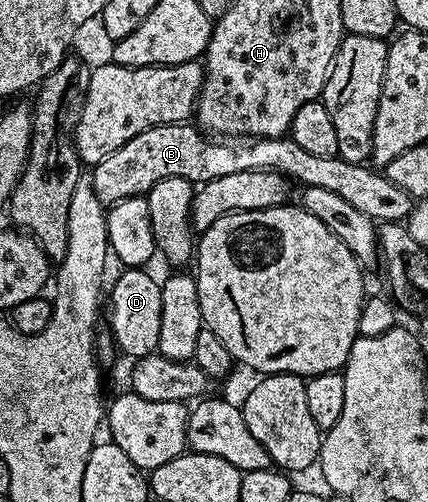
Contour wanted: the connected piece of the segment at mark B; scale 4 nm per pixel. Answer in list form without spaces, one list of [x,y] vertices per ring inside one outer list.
[[[189,122],[185,123],[165,123],[159,127],[148,129],[144,133],[136,133],[136,137],[132,137],[132,141],[128,141],[124,145],[120,145],[120,149],[116,149],[116,153],[111,153],[110,156],[104,157],[104,161],[93,164],[92,171],[94,176],[91,177],[90,183],[94,186],[94,195],[98,198],[97,202],[102,205],[113,205],[124,201],[128,197],[136,197],[137,195],[145,196],[154,186],[160,181],[164,181],[168,177],[184,177],[189,183],[201,185],[212,181],[216,177],[228,177],[228,173],[244,173],[248,169],[260,169],[261,171],[279,171],[281,175],[285,175],[288,179],[297,181],[302,187],[319,187],[320,189],[328,189],[332,193],[340,193],[340,197],[344,197],[344,201],[348,201],[348,205],[355,206],[360,209],[360,213],[364,213],[369,219],[381,221],[382,223],[396,223],[399,221],[406,221],[410,215],[412,200],[408,193],[404,193],[404,189],[399,189],[396,185],[392,185],[392,181],[388,181],[388,177],[381,170],[371,169],[369,166],[361,163],[349,163],[343,159],[338,158],[337,155],[332,157],[316,157],[316,153],[308,153],[308,149],[300,149],[300,145],[296,145],[296,141],[289,137],[281,139],[255,139],[253,137],[214,137],[211,138],[209,134],[203,133],[197,126],[191,125]]]

